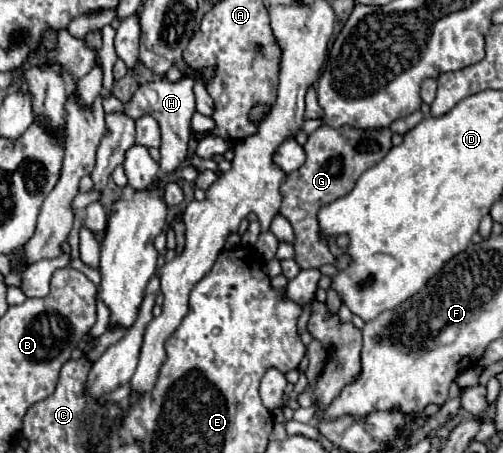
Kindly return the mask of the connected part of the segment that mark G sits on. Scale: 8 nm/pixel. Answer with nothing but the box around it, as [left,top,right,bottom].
[279,125,391,269]

